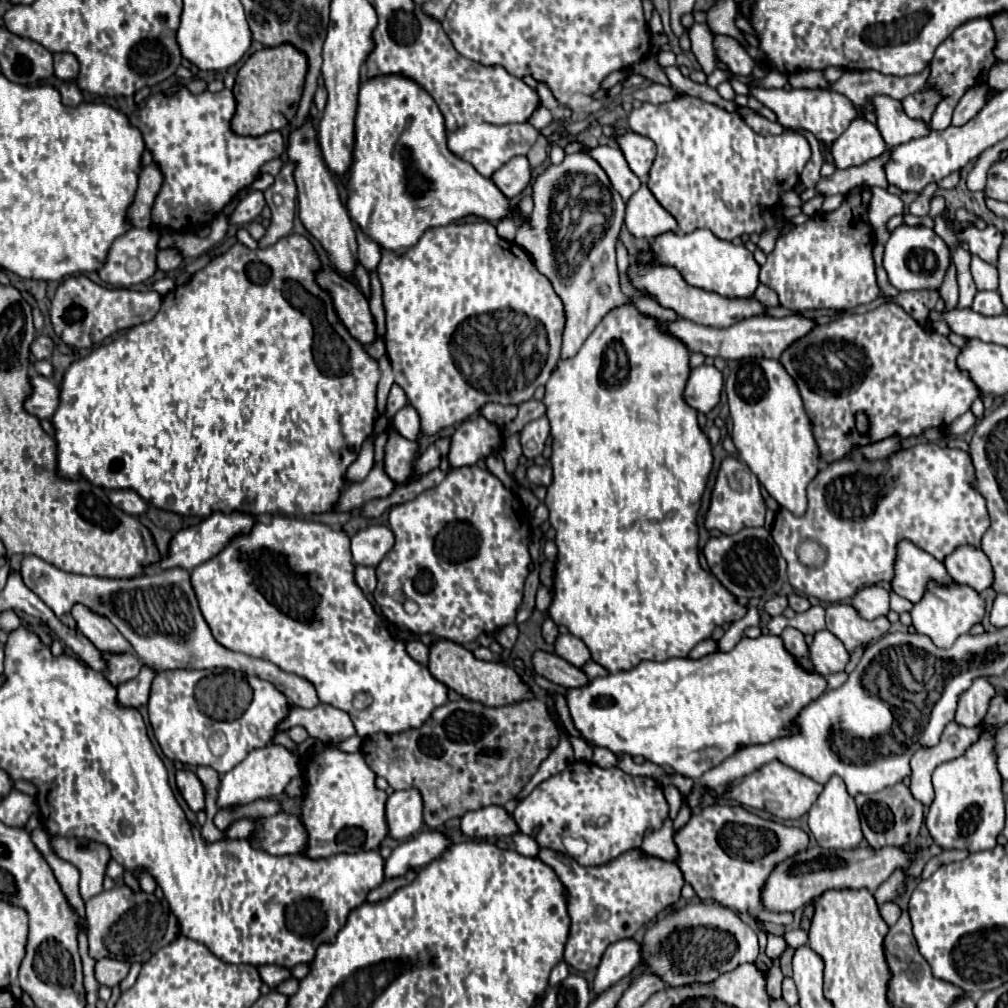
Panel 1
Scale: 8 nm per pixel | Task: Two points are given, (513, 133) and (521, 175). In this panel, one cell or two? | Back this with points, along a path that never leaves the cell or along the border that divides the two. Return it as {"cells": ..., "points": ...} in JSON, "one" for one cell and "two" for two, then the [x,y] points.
{"cells":"two","points":[[491,178],[491,175],[497,169],[500,169],[513,157],[526,155]]}

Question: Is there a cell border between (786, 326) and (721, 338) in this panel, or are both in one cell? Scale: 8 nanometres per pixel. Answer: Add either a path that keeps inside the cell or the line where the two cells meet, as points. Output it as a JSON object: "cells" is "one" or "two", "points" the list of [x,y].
{"cells":"one","points":[[742,329]]}

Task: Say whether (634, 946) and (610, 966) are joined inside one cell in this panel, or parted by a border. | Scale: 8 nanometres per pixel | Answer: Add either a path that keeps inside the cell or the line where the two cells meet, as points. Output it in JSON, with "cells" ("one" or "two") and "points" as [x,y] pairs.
{"cells":"one","points":[[617,949]]}

